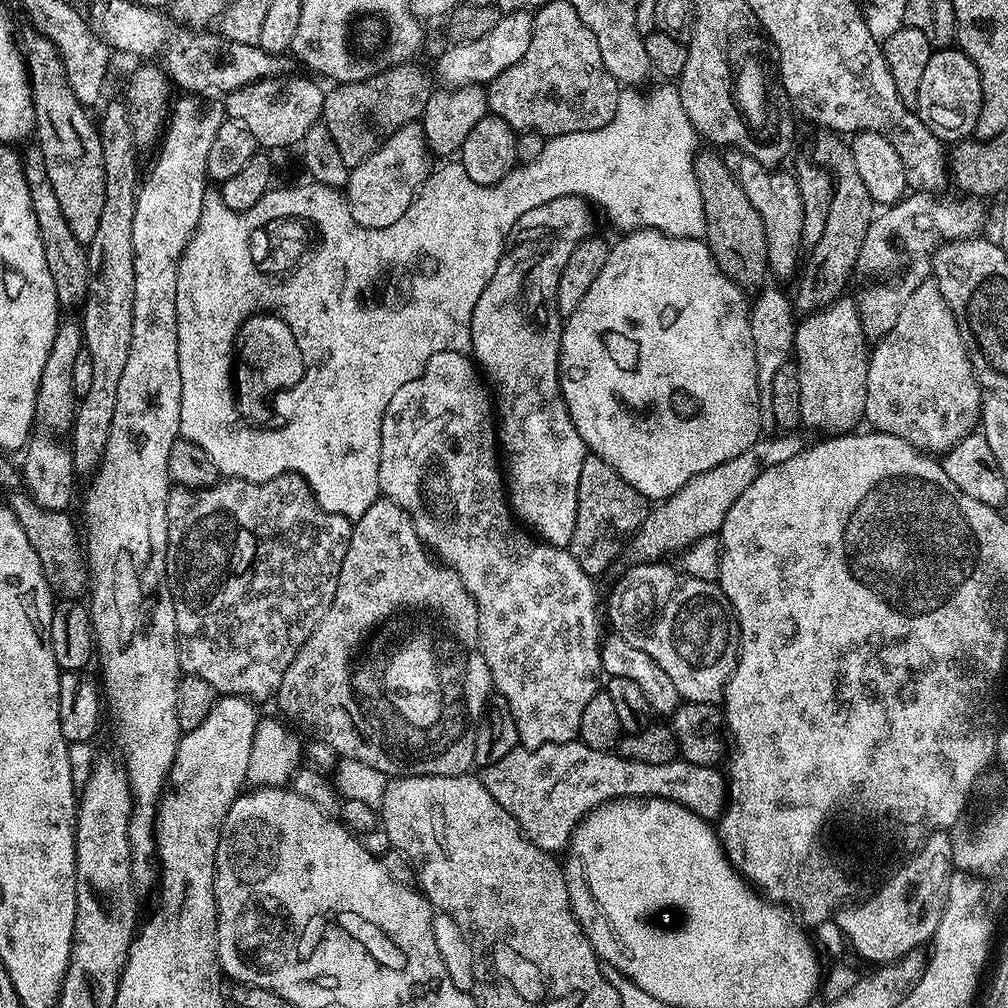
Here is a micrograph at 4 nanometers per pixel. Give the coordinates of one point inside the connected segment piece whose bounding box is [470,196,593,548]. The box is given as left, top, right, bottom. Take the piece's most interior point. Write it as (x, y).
(515, 328)

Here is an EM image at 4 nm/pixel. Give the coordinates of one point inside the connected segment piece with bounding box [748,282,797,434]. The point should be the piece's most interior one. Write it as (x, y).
(771, 325)

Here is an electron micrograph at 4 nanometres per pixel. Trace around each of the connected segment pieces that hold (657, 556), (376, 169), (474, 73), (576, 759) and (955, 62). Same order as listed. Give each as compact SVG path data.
M772 434L756 440L754 446L750 446L750 450L742 450L738 458L730 458L730 462L695 476L673 496L659 501L649 511L642 526L631 537L631 559L636 562L660 562L668 558L664 556L683 553L702 538L717 535L730 506L742 498L746 486L750 486L750 482L754 482L754 478L758 478L758 474L762 474L766 468L777 466L778 462L789 461L801 449L802 443L796 434Z
M416 122L403 124L378 150L374 150L374 154L349 171L346 199L352 208L354 222L358 222L360 228L385 228L390 222L398 222L429 180L434 168L432 163L434 160L423 127Z
M531 11L505 12L501 15L498 26L490 30L490 34L477 40L453 43L453 48L446 49L436 64L436 72L441 80L439 83L444 86L459 86L465 82L481 86L491 85L507 68L514 66L514 62L518 62L522 54L526 54L530 47L533 19Z
M575 739L565 744L543 744L541 748L517 746L506 758L487 765L482 779L498 806L515 818L521 830L543 852L557 854L567 849L573 830L587 813L621 796L667 796L702 817L715 817L726 804L726 780L716 771L715 767L692 764L683 758L662 766L646 766L646 762L627 760L615 751L590 750Z
M956 46L933 51L918 86L918 102L914 109L921 122L942 142L967 140L976 131L981 106L982 82L972 59Z

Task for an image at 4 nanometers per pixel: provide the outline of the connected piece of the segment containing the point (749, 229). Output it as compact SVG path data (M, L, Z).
M700 150L696 153L696 177L702 190L702 206L706 210L704 240L721 274L743 290L759 289L765 283L764 274L766 276L769 271L762 218L758 218L758 210L754 210L750 198L746 198L746 190L742 190L736 176L724 163L723 155L716 150L708 151L712 152Z

